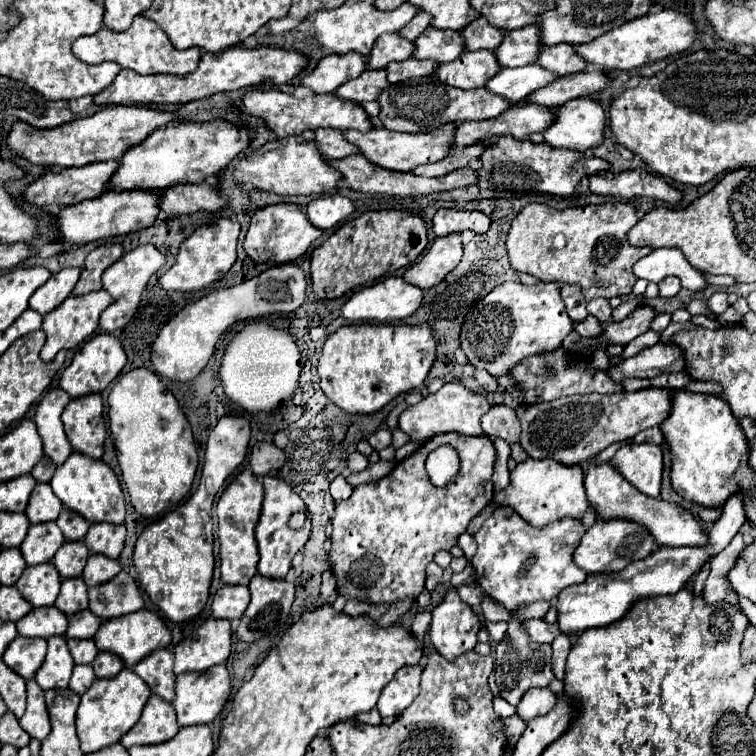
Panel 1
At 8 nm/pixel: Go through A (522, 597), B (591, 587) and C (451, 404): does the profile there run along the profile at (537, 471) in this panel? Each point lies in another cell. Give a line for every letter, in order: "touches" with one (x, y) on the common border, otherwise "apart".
A: touches (533, 526)
B: apart
C: apart

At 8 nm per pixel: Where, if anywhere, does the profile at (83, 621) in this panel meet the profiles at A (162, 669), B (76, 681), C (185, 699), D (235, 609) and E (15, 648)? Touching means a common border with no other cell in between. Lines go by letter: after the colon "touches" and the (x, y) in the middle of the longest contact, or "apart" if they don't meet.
A: apart
B: apart
C: apart
D: apart
E: apart

